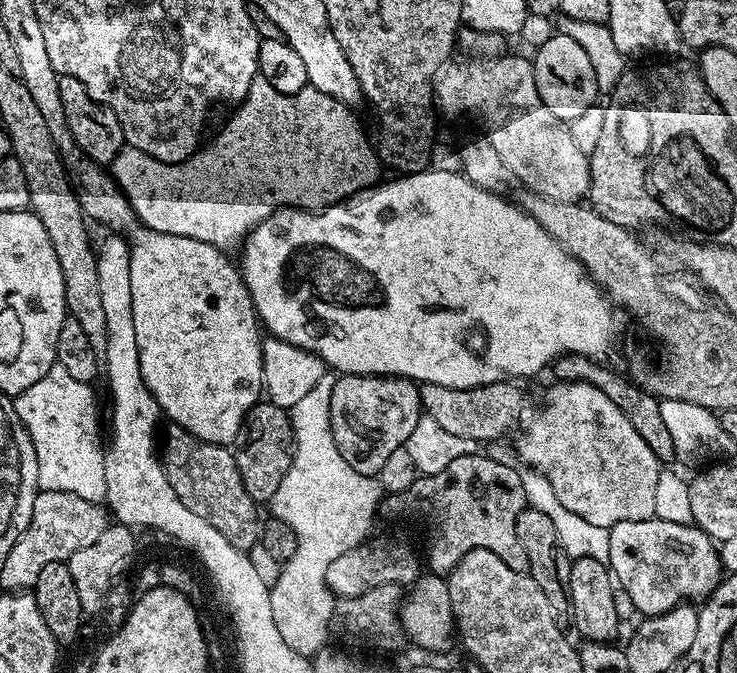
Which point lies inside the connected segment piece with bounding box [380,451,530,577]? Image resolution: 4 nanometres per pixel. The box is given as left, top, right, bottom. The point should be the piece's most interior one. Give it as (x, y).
(472, 505)

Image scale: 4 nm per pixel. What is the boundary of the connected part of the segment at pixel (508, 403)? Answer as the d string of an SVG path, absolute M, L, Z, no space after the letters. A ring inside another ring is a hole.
M506 380L477 388L420 384L420 407L423 415L434 418L438 426L442 426L449 434L458 434L458 438L470 438L477 442L500 442L508 438L504 436L511 437L526 420L524 407L528 400L518 385L519 383Z

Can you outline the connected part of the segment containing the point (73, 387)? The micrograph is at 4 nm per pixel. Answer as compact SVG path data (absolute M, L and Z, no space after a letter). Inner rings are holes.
M56 363L34 382L34 386L18 393L14 403L22 426L26 426L34 442L41 489L78 494L78 498L86 498L86 502L103 505L108 499L104 465L106 444L100 441L100 412L96 409L96 396L92 390L92 384L70 378L66 369Z

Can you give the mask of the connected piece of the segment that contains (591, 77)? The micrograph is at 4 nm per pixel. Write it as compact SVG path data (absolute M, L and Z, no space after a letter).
M554 34L537 50L532 60L532 69L542 102L550 110L550 114L554 114L559 120L567 122L578 118L578 114L583 114L591 104L597 103L594 69L590 66L589 55L574 38Z

